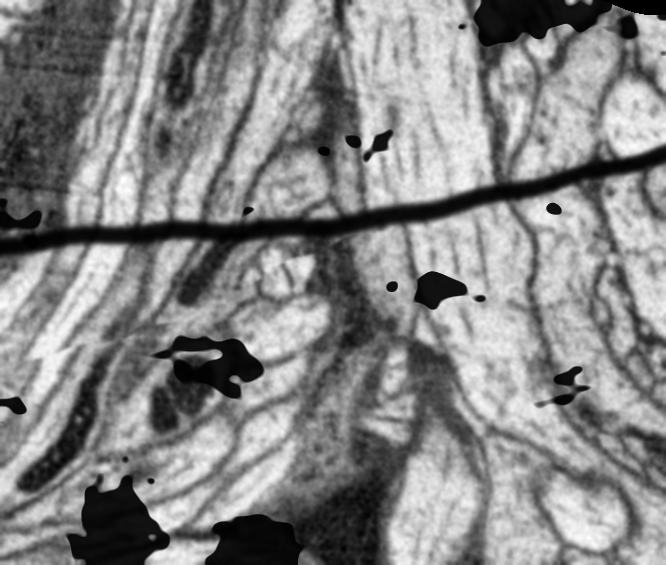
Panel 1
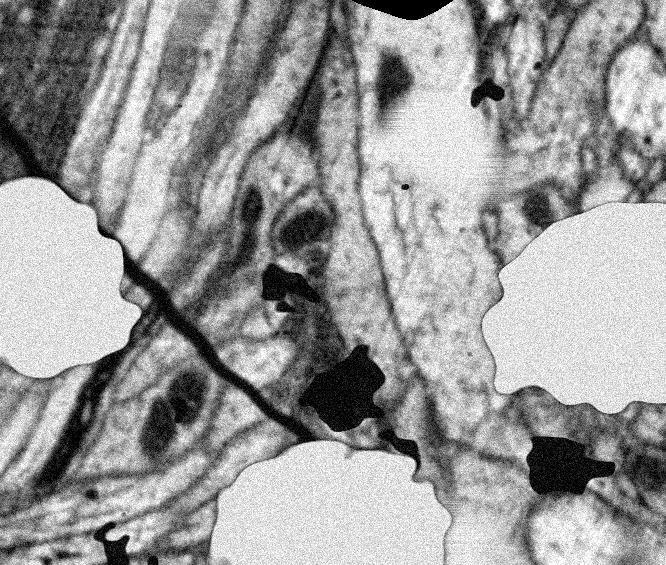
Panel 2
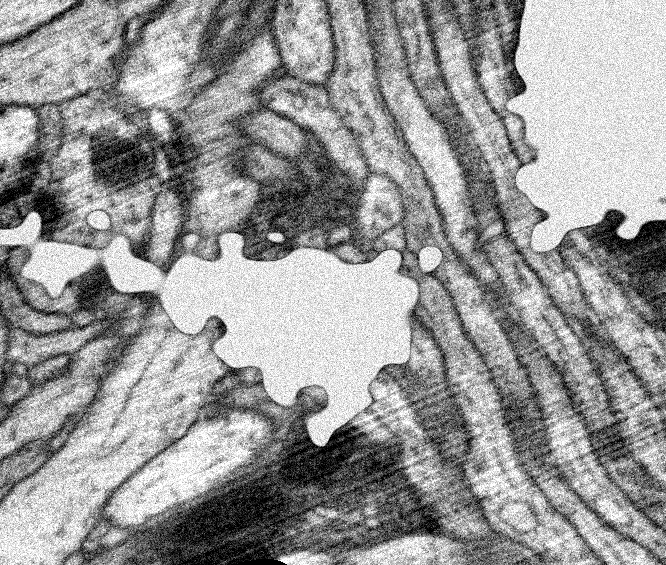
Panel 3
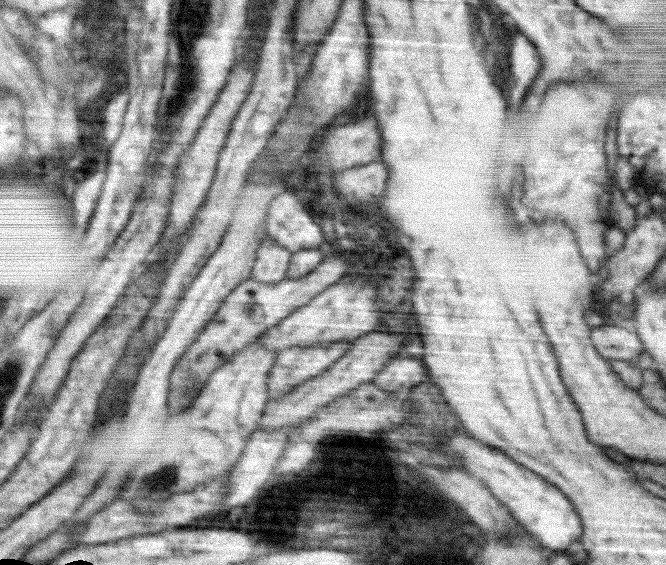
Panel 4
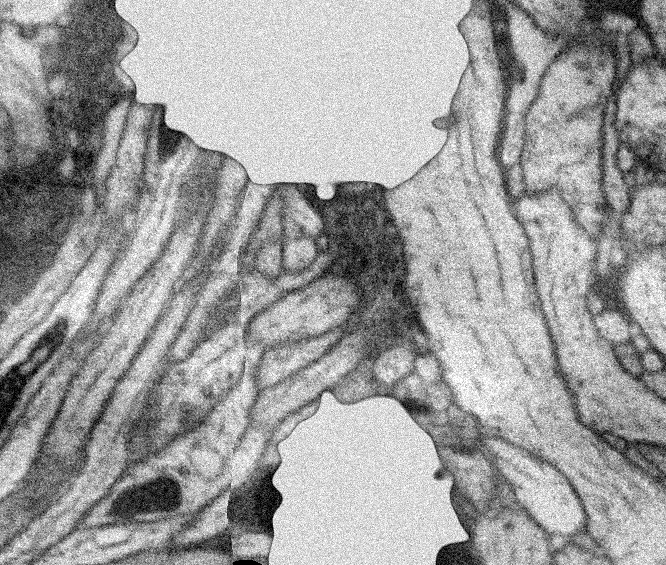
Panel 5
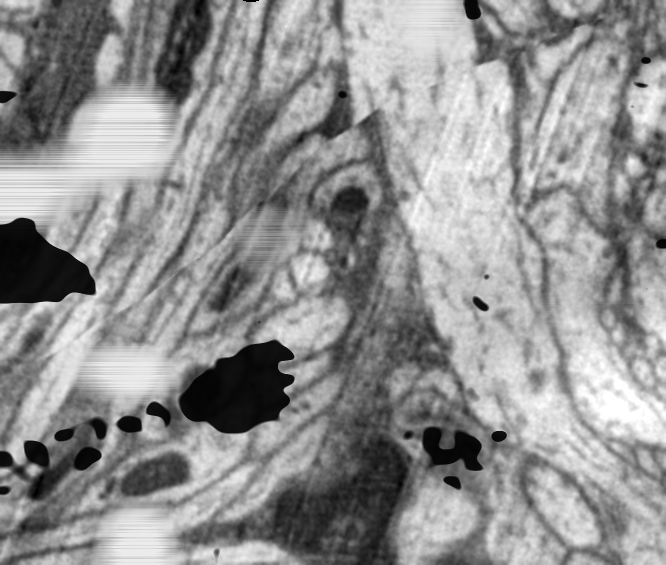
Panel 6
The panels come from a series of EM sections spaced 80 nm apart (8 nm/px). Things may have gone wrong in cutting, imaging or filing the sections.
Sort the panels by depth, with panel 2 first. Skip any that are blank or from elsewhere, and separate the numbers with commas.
2, 1, 6, 5, 4, 3

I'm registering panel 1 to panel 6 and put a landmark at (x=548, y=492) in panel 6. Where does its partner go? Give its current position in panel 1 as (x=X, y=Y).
(x=543, y=489)

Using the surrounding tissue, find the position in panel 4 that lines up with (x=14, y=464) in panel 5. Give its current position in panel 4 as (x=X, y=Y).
(x=14, y=447)

